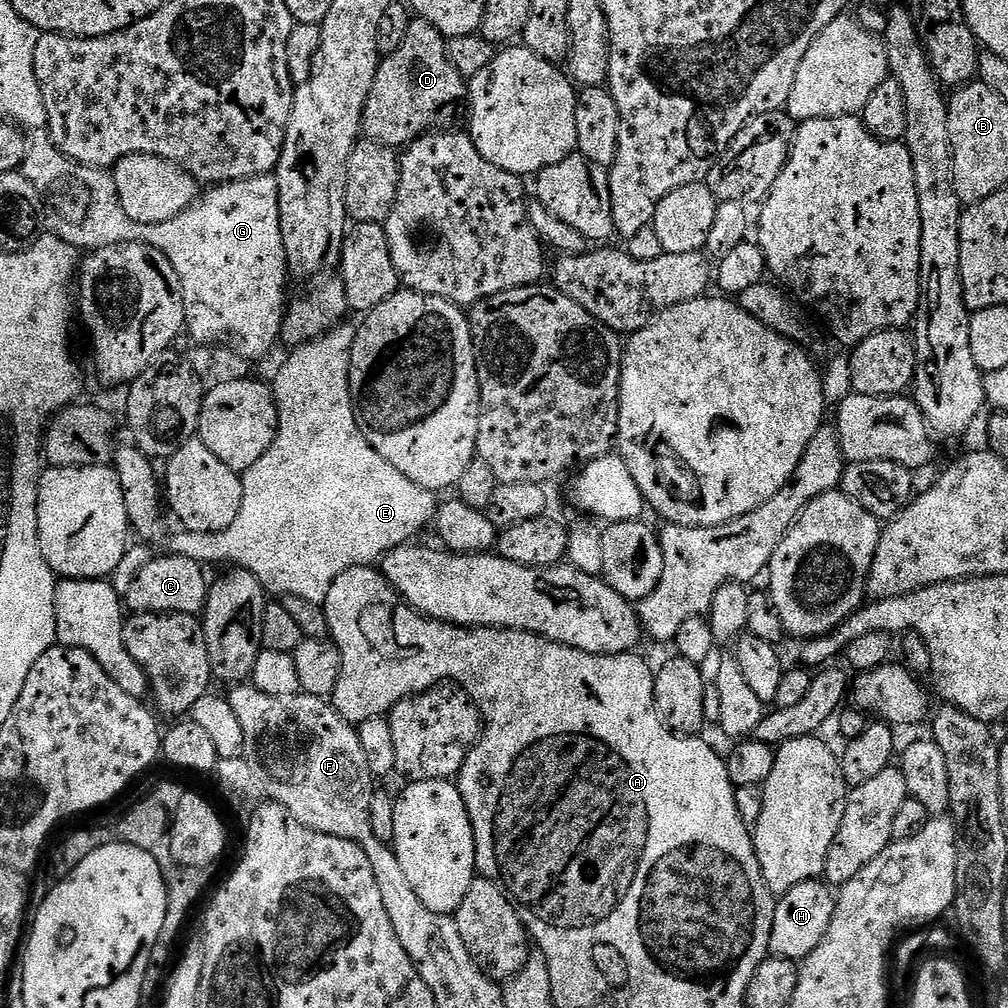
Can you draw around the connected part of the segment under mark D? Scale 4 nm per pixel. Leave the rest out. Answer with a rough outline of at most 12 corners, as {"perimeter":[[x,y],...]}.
{"perimeter":[[413,19],[381,59],[363,135],[403,149],[465,96],[446,37]]}

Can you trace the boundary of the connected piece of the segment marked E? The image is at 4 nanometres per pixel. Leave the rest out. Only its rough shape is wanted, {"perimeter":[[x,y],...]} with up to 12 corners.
{"perimeter":[[353,325],[271,381],[270,450],[175,555],[320,606],[435,521],[366,442]]}

